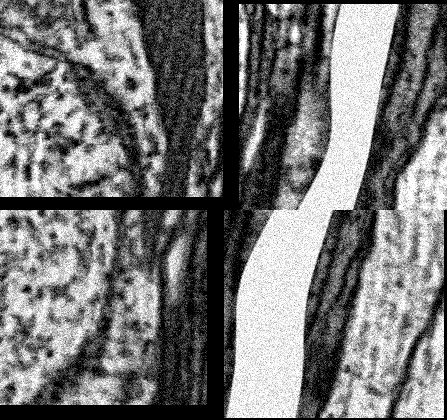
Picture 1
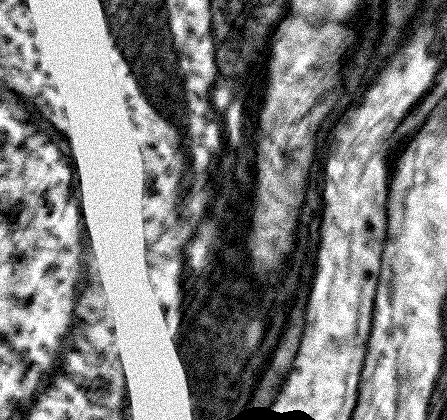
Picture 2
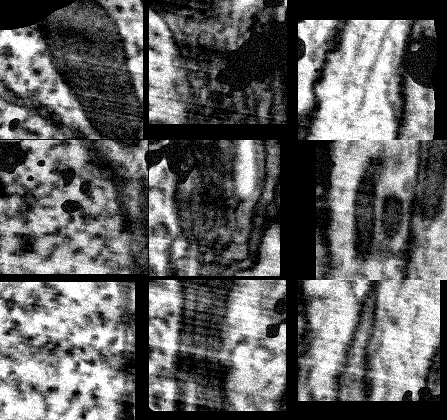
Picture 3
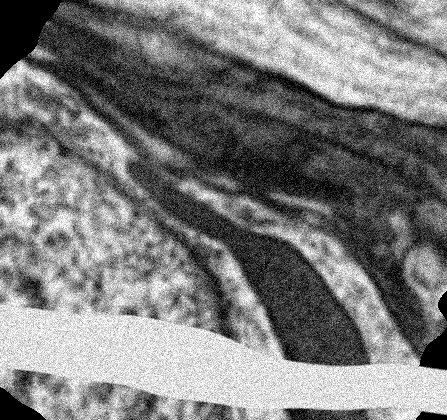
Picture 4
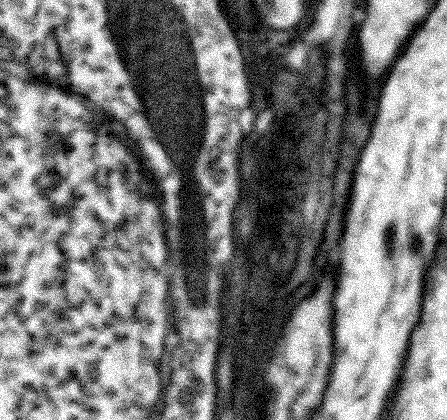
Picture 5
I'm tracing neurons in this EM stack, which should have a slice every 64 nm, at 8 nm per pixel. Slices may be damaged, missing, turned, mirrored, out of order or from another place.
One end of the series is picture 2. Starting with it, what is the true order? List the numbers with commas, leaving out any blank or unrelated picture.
2, 1, 4, 5, 3

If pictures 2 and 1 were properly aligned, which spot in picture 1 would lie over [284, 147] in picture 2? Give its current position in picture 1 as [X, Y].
[302, 183]

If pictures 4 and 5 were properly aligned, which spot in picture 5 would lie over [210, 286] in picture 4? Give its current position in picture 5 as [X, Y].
[128, 161]

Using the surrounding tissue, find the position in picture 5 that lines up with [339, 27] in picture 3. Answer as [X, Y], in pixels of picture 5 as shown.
[414, 36]

